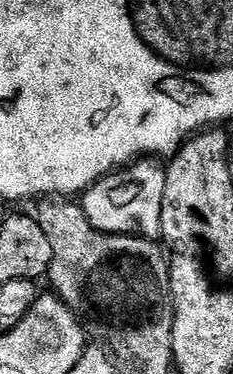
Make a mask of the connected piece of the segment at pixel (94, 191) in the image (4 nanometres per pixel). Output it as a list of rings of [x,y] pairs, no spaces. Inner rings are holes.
[[[136,161],[97,179],[82,195],[82,206],[90,225],[108,235],[138,235],[153,241],[161,238],[162,197],[166,193],[166,170],[156,161]]]

